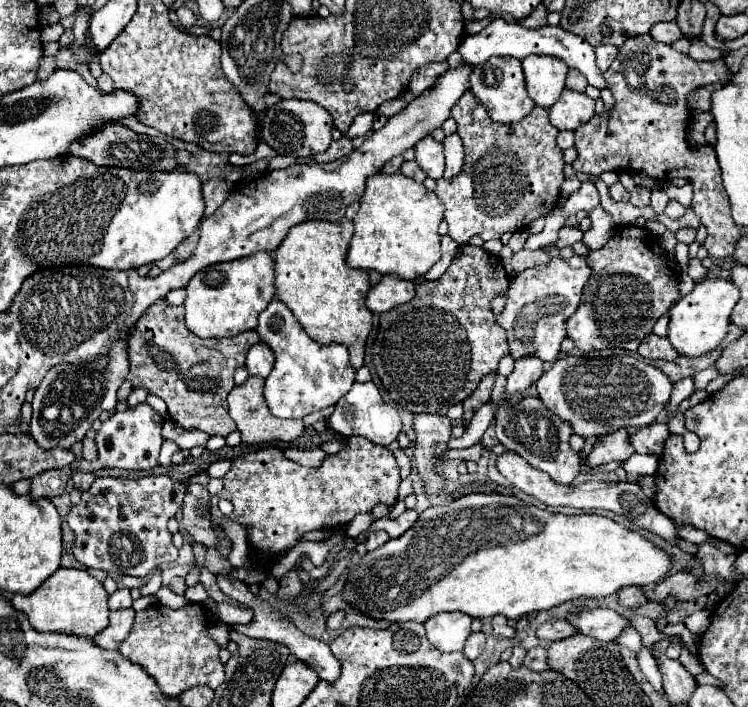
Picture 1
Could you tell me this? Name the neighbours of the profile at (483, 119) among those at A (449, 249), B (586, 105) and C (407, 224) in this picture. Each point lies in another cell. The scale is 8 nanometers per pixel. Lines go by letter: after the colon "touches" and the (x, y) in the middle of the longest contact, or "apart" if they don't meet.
A: touches (453, 239)
B: touches (551, 122)
C: touches (442, 203)

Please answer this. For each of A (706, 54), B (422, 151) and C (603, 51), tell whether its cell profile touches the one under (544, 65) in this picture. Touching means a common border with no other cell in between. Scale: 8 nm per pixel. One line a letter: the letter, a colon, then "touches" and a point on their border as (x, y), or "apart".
A: apart
B: apart
C: apart

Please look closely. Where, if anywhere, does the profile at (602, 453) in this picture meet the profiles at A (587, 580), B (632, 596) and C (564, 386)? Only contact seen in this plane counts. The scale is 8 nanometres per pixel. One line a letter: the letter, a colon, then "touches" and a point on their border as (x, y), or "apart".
A: apart
B: apart
C: touches (611, 432)

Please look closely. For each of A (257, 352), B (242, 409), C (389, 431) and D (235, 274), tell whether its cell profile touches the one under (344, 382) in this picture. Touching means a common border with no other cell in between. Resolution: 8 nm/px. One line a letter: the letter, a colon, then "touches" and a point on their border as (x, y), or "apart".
A: touches (274, 357)
B: touches (271, 411)
C: touches (345, 393)
D: touches (261, 312)

